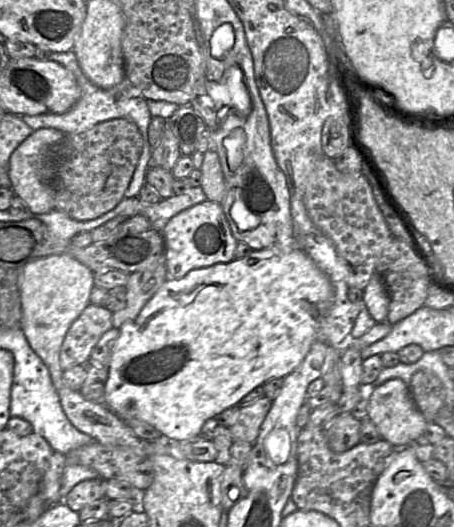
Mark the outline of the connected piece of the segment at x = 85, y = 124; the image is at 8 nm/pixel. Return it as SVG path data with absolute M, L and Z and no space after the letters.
M73 50L68 52L52 52L46 60L57 62L73 73L81 89L81 96L75 105L65 113L24 115L22 116L23 121L34 131L42 128L53 128L65 134L79 134L89 130L98 123L115 118L124 118L132 121L136 124L142 136L142 152L129 187L124 194L124 198L138 197L141 188L146 184L146 174L151 166L151 155L153 151L148 140L148 127L152 115L149 111L147 100L142 95L141 91L126 77L119 84L109 89L97 87L82 72Z

